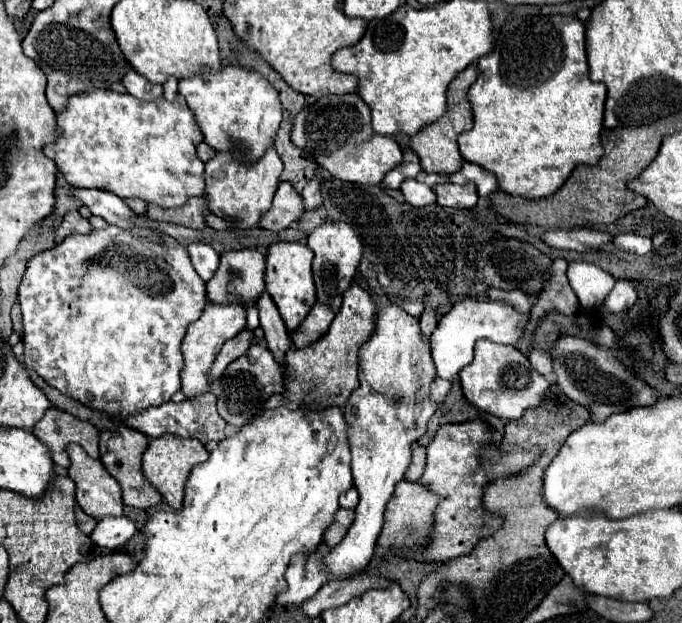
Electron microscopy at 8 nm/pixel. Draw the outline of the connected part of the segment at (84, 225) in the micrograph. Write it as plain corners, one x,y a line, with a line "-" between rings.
75,210
75,212
69,212
65,214
61,226
57,228
57,234
55,234
55,242
61,244
67,236
71,234
89,234
91,232
91,226
85,218
81,218
81,214

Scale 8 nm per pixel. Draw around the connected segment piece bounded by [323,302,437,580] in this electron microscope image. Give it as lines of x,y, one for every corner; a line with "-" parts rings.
393,302
381,308
375,314
373,334
359,350
361,384
345,404
345,420
351,426
351,470
359,504
349,532
323,560
331,580
349,578
369,566
383,526
385,506
411,462
411,444
427,432
427,422
437,410
437,404
429,398
429,386
435,376
431,342
423,336
419,318
407,314
403,306

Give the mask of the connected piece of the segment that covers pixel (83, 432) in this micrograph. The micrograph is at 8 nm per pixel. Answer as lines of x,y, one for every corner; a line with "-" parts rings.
49,408
33,426
33,434
49,448
51,460
61,468
69,468
65,448
71,442
81,444
91,458
99,458
99,430
91,422
79,420
65,410

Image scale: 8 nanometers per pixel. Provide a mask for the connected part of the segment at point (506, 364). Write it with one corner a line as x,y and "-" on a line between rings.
479,340
475,344
475,358
469,366
461,368
459,382
463,388
465,398
477,406
479,410
499,416
503,420
517,420
525,414
529,408
537,408
547,390
549,382
545,376
541,376
529,362
525,354
521,354
515,346
495,344
487,340

